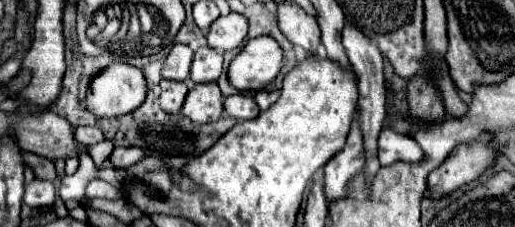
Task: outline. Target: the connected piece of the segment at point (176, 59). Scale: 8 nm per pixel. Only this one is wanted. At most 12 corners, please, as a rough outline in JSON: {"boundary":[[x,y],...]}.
{"boundary":[[175,44],[163,64],[163,78],[185,82],[193,50]]}

